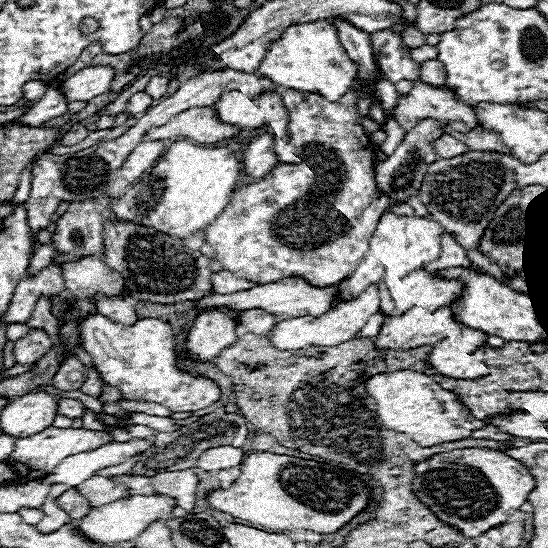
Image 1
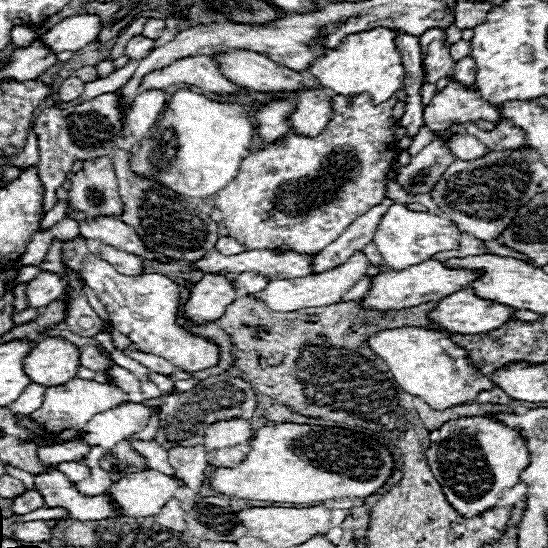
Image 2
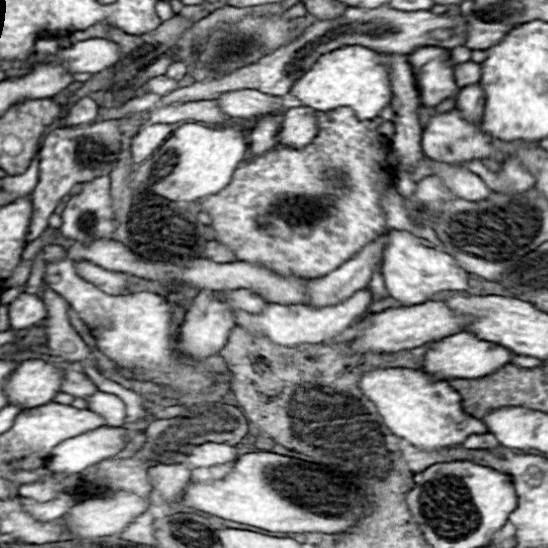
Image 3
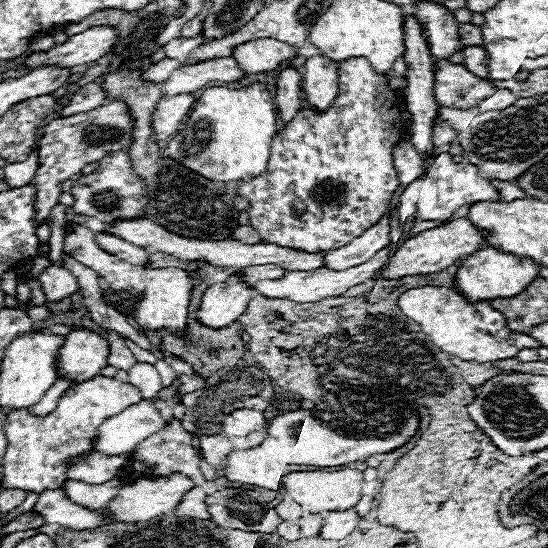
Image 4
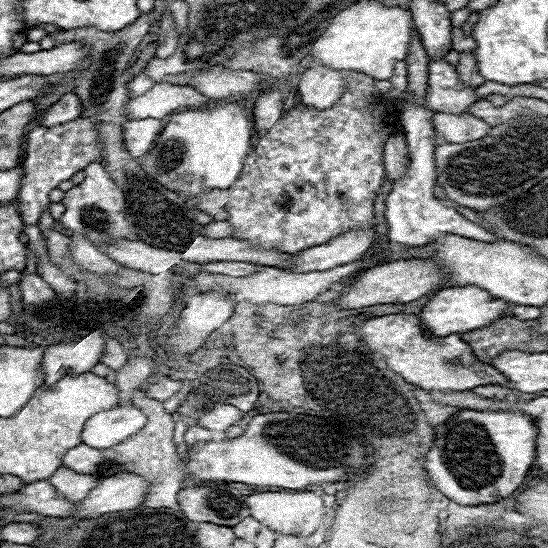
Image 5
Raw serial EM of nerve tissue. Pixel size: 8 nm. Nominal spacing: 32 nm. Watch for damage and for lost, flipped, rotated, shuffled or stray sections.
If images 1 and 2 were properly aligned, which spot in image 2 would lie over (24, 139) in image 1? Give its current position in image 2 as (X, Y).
(21, 92)

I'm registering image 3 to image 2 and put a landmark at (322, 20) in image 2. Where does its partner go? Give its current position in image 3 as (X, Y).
(298, 44)

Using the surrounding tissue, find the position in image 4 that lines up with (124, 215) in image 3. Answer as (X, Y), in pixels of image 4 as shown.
(151, 193)

